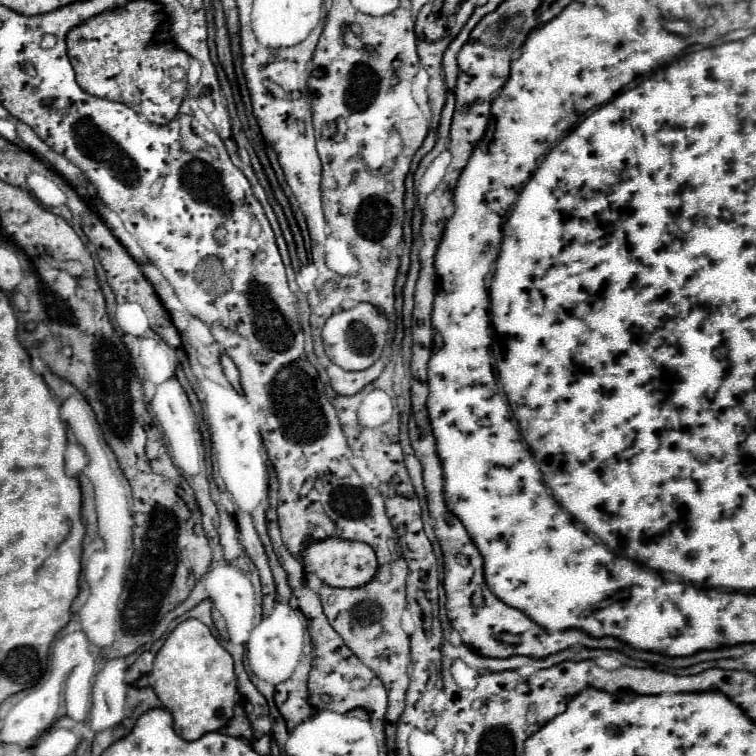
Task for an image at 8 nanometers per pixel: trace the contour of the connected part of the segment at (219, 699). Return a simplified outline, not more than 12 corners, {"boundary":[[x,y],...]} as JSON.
{"boundary":[[198,619],[156,653],[150,675],[182,739],[232,719],[232,657]]}

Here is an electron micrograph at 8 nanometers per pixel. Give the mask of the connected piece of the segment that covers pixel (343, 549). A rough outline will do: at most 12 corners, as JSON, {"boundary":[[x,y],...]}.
{"boundary":[[306,539],[304,575],[340,589],[364,587],[378,569],[368,543]]}

